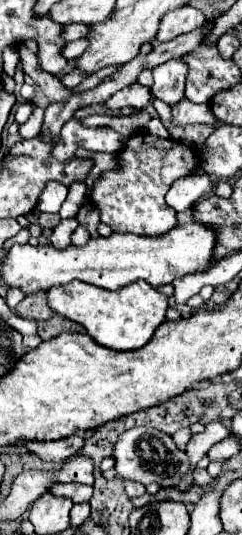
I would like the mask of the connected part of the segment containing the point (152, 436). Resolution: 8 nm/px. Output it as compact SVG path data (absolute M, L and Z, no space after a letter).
M145 426L123 432L113 448L113 458L115 458L113 468L117 472L117 478L141 482L143 486L151 482L157 482L159 486L177 486L179 478L189 470L189 456L173 444L171 436Z

